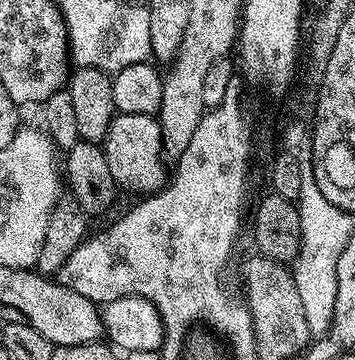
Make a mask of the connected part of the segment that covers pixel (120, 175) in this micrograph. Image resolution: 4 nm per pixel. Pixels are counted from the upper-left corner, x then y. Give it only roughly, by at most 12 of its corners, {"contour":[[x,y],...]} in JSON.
{"contour":[[116,114],[101,146],[116,184],[168,182],[155,115]]}

